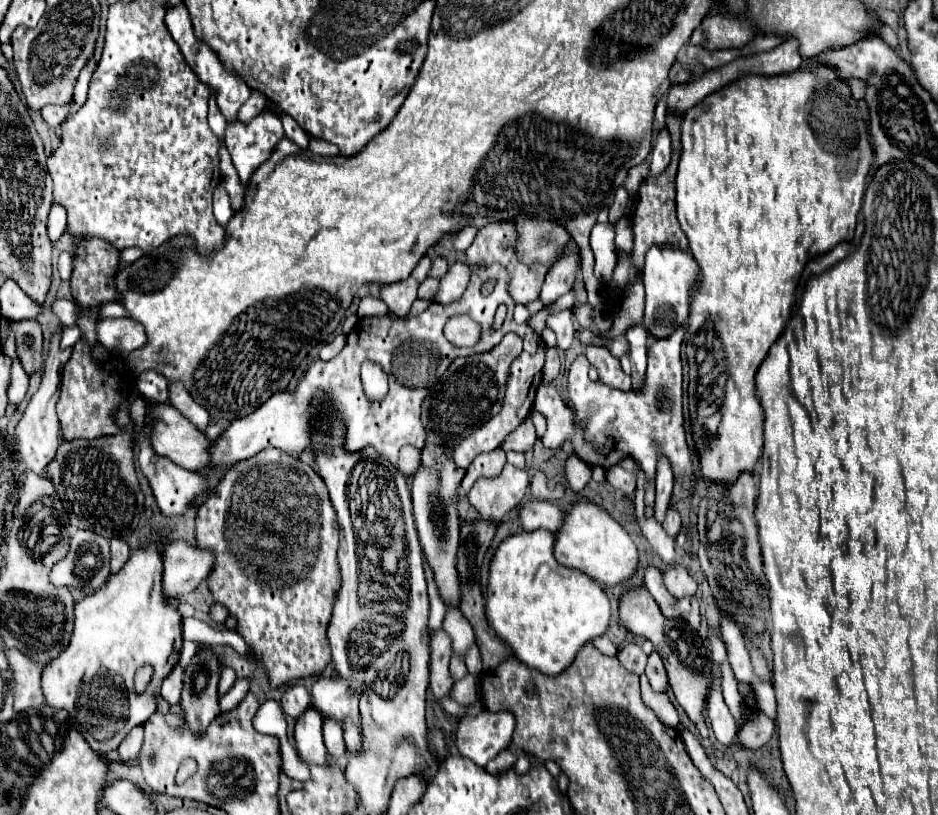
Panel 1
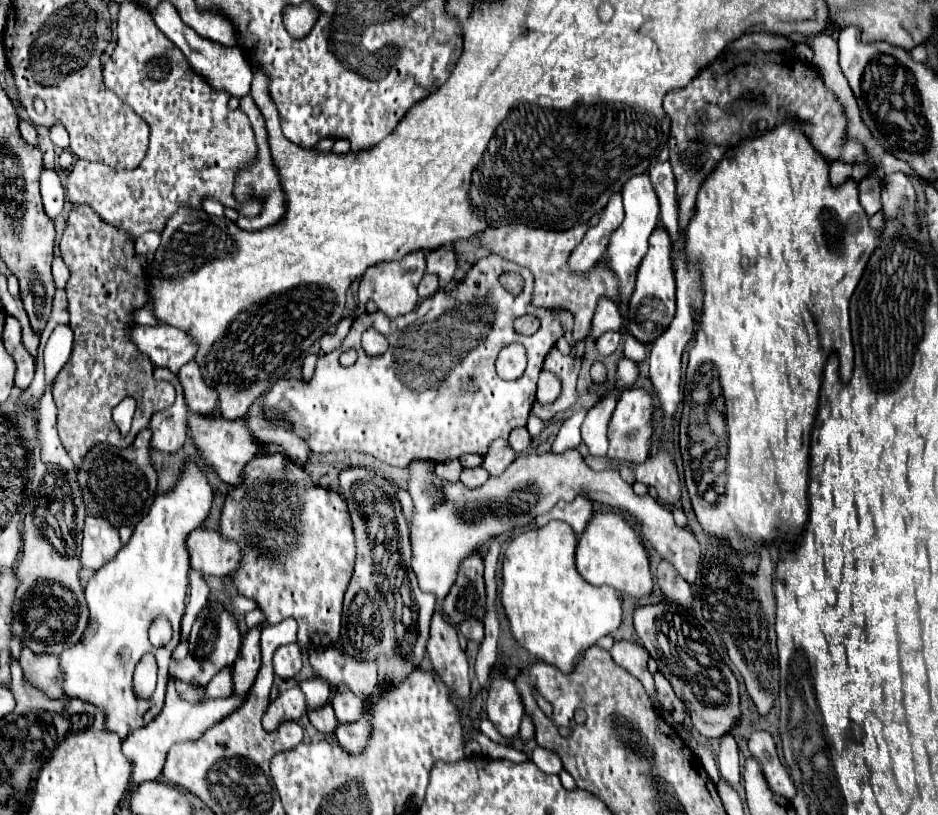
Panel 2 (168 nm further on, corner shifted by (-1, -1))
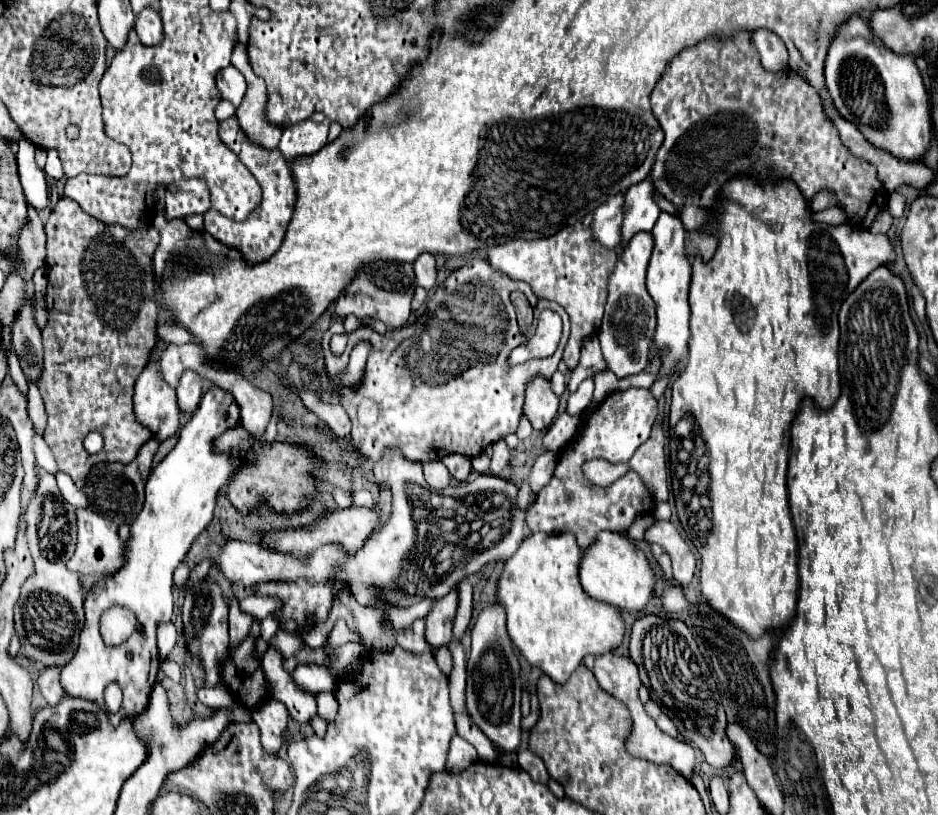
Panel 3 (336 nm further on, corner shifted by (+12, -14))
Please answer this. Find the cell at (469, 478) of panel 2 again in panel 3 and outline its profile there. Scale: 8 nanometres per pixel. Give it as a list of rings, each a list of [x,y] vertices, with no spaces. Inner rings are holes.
[[[427,463],[427,467],[423,467],[423,473],[433,489],[447,489],[451,483],[451,475],[443,463]]]

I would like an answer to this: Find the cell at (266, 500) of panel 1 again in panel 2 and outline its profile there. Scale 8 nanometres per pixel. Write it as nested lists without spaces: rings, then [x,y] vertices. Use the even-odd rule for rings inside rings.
[[[260,454],[246,466],[242,482],[228,494],[220,532],[222,536],[238,542],[242,550],[242,566],[232,578],[238,592],[256,600],[260,610],[264,610],[268,620],[266,624],[262,624],[262,628],[268,624],[278,624],[284,618],[294,618],[298,622],[298,646],[302,650],[314,646],[332,646],[340,638],[342,598],[350,584],[356,562],[354,528],[348,514],[348,504],[344,502],[340,492],[314,486],[310,476],[284,454]],[[268,534],[276,536],[278,550],[260,548],[262,540],[266,540]]]

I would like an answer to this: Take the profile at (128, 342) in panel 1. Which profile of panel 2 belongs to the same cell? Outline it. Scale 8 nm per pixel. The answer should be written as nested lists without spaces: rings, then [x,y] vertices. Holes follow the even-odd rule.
[[[136,326],[132,338],[154,366],[168,368],[172,374],[178,374],[178,370],[196,354],[196,340],[172,326]]]

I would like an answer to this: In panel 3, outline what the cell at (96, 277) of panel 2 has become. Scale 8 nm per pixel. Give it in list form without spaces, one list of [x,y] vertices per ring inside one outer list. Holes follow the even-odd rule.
[[[61,197],[59,203],[55,205],[55,209],[51,211],[49,221],[45,223],[45,231],[47,231],[47,275],[49,275],[49,287],[47,287],[47,311],[49,311],[49,321],[47,327],[43,329],[43,347],[45,347],[45,363],[43,363],[43,371],[39,377],[39,391],[41,397],[45,401],[45,409],[47,409],[47,427],[45,427],[45,441],[51,447],[55,461],[57,461],[57,469],[71,475],[73,483],[77,487],[83,487],[89,469],[99,463],[99,461],[119,461],[119,463],[129,463],[131,459],[135,459],[135,451],[139,451],[139,447],[151,437],[151,433],[135,419],[133,415],[133,385],[139,377],[139,373],[145,369],[147,365],[147,355],[155,343],[155,321],[157,321],[157,313],[159,313],[159,301],[157,301],[157,291],[155,291],[155,283],[153,283],[153,271],[151,271],[151,255],[159,243],[159,235],[155,235],[155,229],[125,229],[119,225],[105,225],[99,223],[97,219],[91,219],[91,215],[87,215],[73,199]],[[97,431],[101,433],[107,443],[103,445],[103,449],[95,455],[87,453],[83,447],[83,439],[91,433]]]

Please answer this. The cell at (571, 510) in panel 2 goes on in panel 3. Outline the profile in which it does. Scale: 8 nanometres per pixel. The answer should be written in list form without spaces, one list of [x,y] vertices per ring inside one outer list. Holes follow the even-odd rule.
[[[647,389],[611,393],[603,401],[603,405],[587,417],[585,425],[579,431],[579,437],[575,437],[569,449],[561,455],[551,483],[539,491],[535,507],[527,513],[527,525],[531,533],[543,531],[547,535],[553,535],[561,531],[573,531],[579,547],[587,549],[599,531],[625,531],[637,515],[649,513],[653,499],[635,471],[629,469],[609,487],[597,487],[583,475],[581,465],[595,457],[607,459],[609,463],[627,463],[637,447],[649,439],[655,417],[657,401]]]

